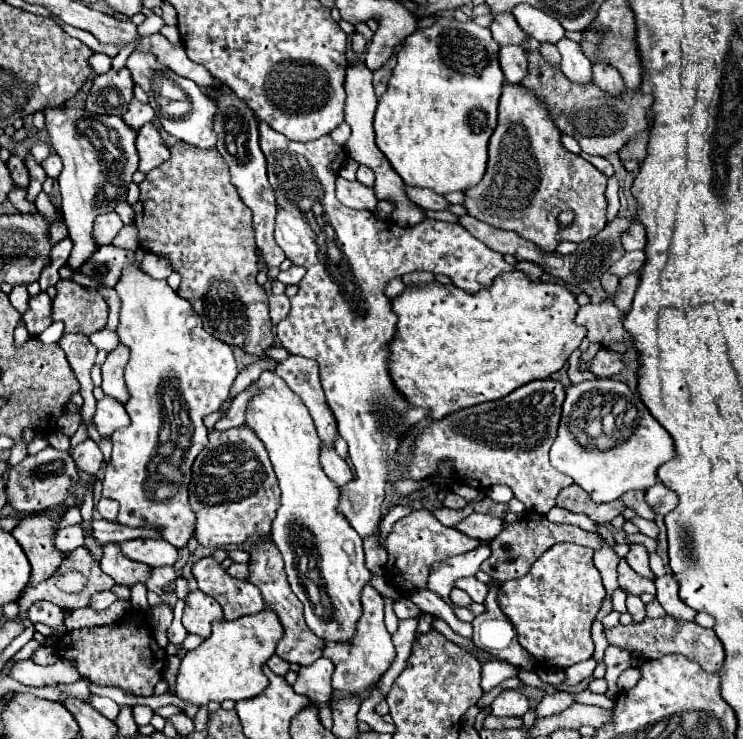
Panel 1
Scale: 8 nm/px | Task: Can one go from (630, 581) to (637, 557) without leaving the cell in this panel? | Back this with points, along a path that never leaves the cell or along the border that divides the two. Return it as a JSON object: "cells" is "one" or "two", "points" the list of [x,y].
{"cells":"two","points":[[624,559],[628,563],[629,569],[631,569],[631,571],[637,572],[641,577],[647,578],[648,580],[654,580]]}

